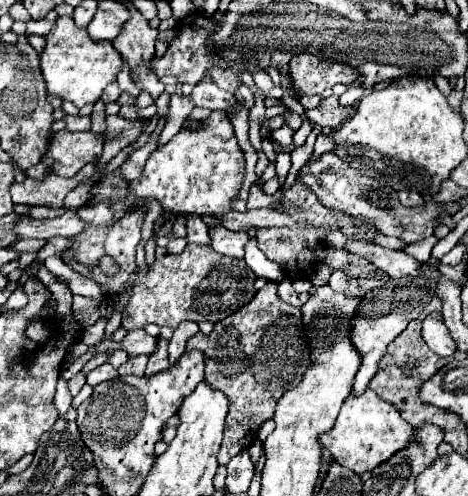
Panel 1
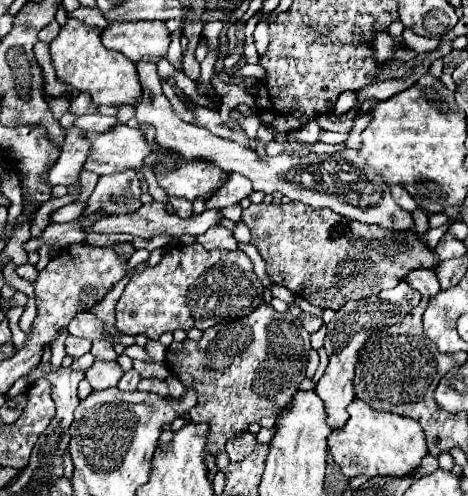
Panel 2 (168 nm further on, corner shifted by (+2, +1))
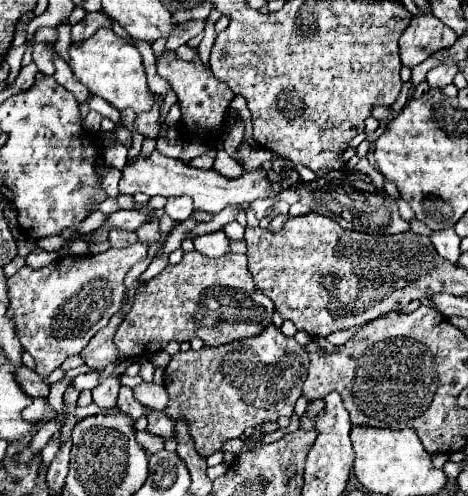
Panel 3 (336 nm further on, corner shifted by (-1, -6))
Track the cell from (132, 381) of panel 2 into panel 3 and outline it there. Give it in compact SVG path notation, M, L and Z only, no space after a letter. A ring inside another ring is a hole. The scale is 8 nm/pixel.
M122 386L120 388L120 396L118 396L118 410L128 414L128 416L132 416L134 420L138 420L142 416L142 412L144 412L144 406L132 396L130 388Z

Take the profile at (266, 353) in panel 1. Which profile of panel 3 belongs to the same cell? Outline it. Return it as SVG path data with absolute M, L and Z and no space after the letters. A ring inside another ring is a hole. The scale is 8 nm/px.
M268 326L262 334L254 338L238 340L218 348L204 346L198 352L194 350L178 352L166 366L164 388L168 392L168 404L164 408L164 414L174 422L176 420L188 422L196 450L200 452L200 456L210 456L218 452L226 440L242 436L242 432L250 426L272 420L276 422L280 416L290 418L294 412L294 404L302 394L306 370L308 370L308 352L304 350L304 346L300 346L294 338L284 336L276 326Z

